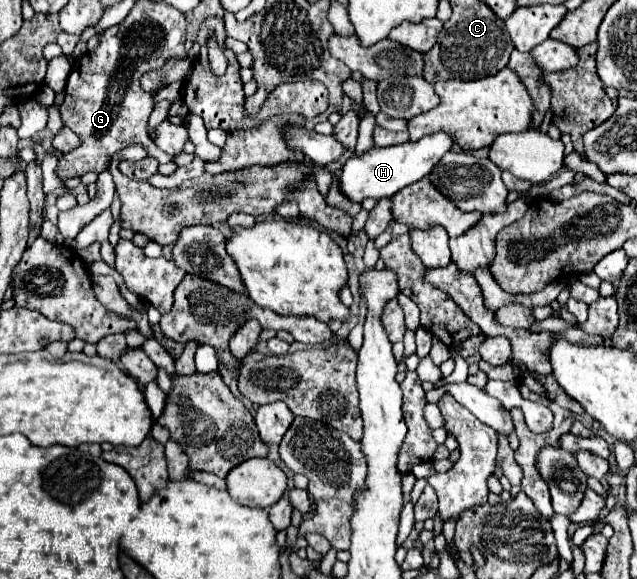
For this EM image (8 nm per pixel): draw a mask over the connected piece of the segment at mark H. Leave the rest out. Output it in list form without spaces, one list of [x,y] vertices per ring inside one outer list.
[[[438,131],[432,135],[424,135],[418,141],[406,141],[392,147],[373,148],[361,156],[353,155],[344,163],[338,178],[341,191],[351,200],[361,203],[366,198],[381,199],[396,195],[406,185],[420,181],[430,175],[438,165],[442,155],[446,155],[454,145],[454,137],[450,133]]]

